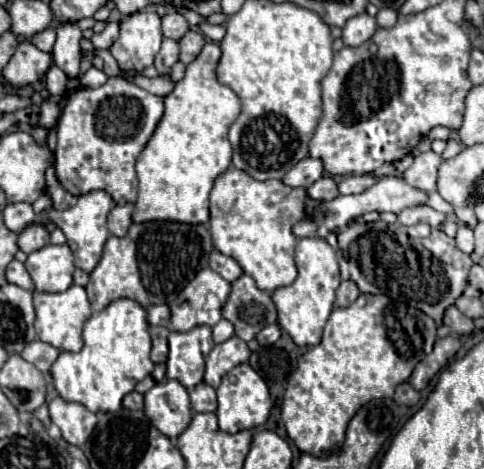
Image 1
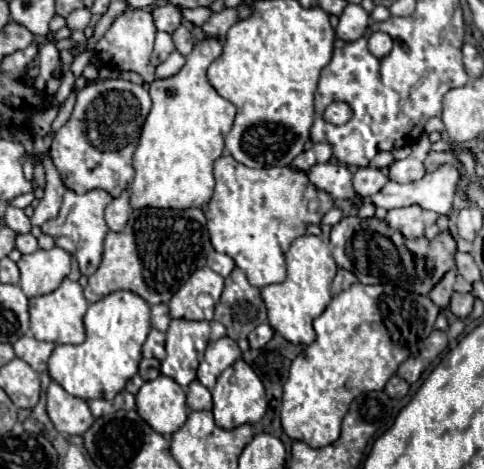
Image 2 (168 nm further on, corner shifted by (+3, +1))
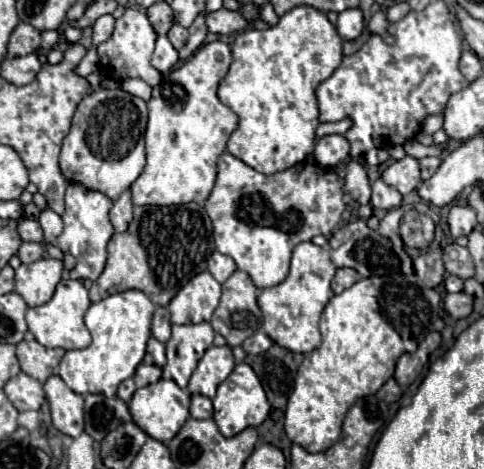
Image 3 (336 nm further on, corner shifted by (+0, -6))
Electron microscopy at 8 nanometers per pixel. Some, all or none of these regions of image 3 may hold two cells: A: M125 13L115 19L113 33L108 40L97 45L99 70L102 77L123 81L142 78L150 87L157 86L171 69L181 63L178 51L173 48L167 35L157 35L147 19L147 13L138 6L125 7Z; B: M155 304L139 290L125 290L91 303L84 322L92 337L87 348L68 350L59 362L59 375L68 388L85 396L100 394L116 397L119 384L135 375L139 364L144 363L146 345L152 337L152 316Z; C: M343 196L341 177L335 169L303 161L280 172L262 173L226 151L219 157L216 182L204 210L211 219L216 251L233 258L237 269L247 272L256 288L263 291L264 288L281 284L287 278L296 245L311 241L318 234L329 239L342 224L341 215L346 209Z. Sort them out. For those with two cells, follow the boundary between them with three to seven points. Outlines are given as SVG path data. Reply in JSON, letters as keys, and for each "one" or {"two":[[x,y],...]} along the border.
{"A":{"two":[[158,35],[155,39],[151,64],[163,75]]},"B":"one","C":"one"}

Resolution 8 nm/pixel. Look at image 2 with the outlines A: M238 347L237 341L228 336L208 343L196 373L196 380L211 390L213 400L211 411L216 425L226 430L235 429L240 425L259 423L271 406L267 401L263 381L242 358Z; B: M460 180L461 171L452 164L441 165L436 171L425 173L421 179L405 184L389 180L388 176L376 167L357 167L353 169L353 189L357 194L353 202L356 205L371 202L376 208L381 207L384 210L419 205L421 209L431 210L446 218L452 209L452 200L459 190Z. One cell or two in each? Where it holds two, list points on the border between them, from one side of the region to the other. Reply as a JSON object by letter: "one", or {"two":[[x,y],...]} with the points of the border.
{"A":{"two":[[241,358],[238,358],[217,377],[212,390]]},"B":{"two":[[388,179],[371,196],[357,196]]}}

